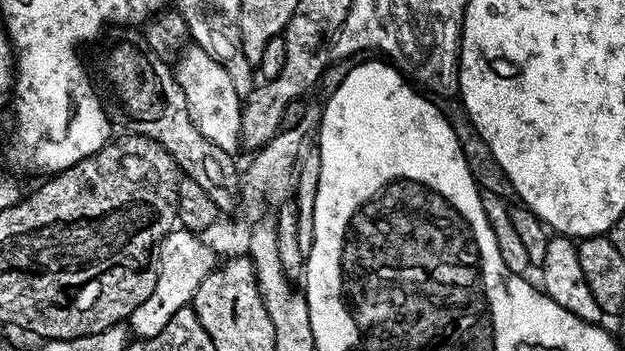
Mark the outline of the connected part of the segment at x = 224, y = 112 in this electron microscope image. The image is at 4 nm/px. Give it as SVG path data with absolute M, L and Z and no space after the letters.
M195 46L185 47L174 64L176 81L186 94L186 106L190 110L190 118L194 118L194 126L202 130L203 136L210 138L214 146L236 154L241 151L240 127L242 126L242 97L234 90L234 82L230 82L230 74L206 50Z

